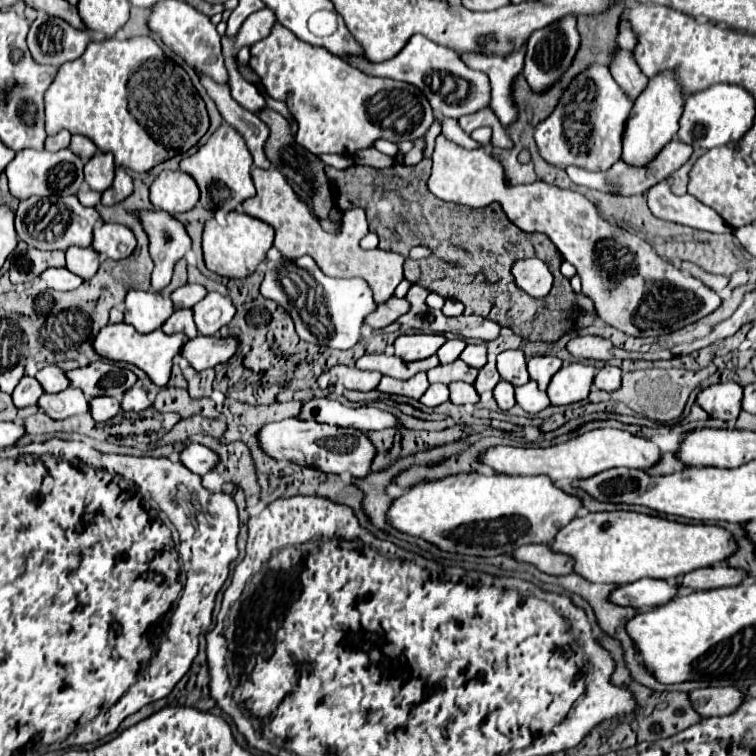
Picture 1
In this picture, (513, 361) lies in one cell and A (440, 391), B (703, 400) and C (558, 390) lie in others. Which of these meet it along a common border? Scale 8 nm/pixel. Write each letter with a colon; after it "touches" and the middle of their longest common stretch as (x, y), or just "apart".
A: apart
B: apart
C: apart

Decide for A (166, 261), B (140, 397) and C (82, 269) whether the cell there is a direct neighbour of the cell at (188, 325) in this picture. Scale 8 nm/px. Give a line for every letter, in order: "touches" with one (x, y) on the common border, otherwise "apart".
A: apart
B: apart
C: apart

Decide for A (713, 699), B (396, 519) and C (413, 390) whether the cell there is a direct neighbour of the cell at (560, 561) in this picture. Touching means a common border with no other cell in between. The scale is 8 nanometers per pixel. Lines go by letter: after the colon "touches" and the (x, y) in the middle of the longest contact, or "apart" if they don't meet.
A: apart
B: touches (528, 544)
C: apart

